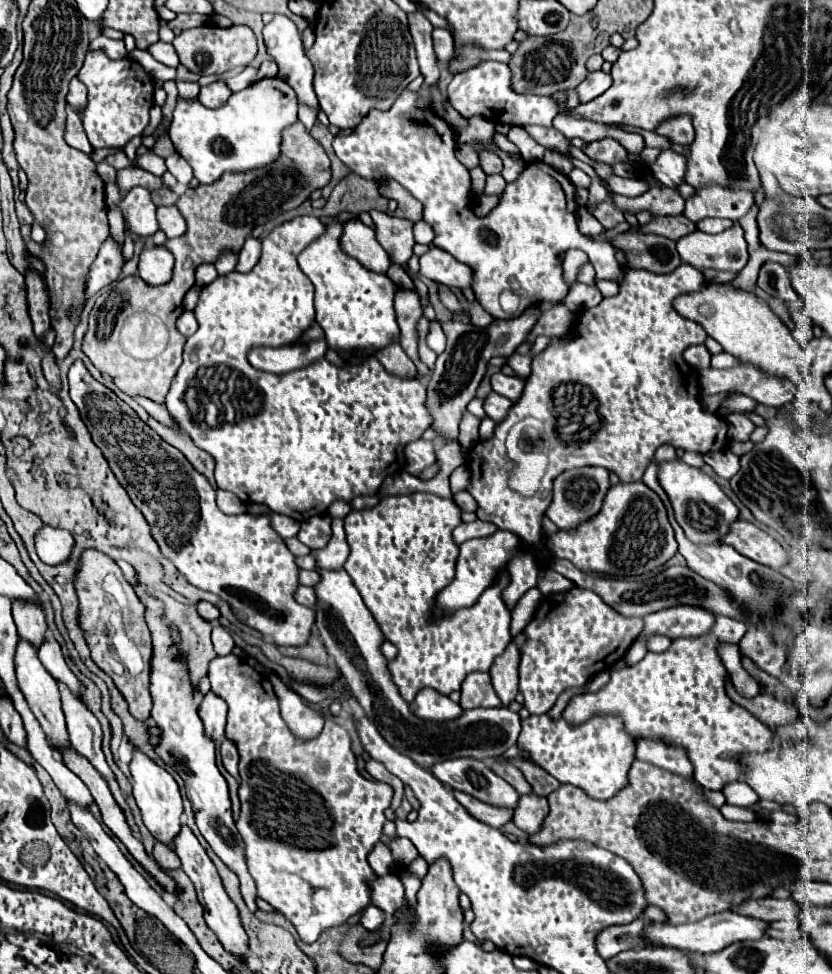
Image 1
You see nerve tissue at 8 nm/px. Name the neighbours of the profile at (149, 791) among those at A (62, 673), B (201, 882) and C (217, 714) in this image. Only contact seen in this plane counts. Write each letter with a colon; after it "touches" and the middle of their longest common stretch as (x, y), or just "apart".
A: apart
B: touches (177, 834)
C: apart

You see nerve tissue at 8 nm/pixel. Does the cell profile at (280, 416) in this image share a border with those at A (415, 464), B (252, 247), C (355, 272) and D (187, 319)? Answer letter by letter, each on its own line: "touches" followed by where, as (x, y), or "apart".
A: touches (404, 451)
B: touches (256, 263)
C: touches (307, 275)
D: touches (197, 324)

